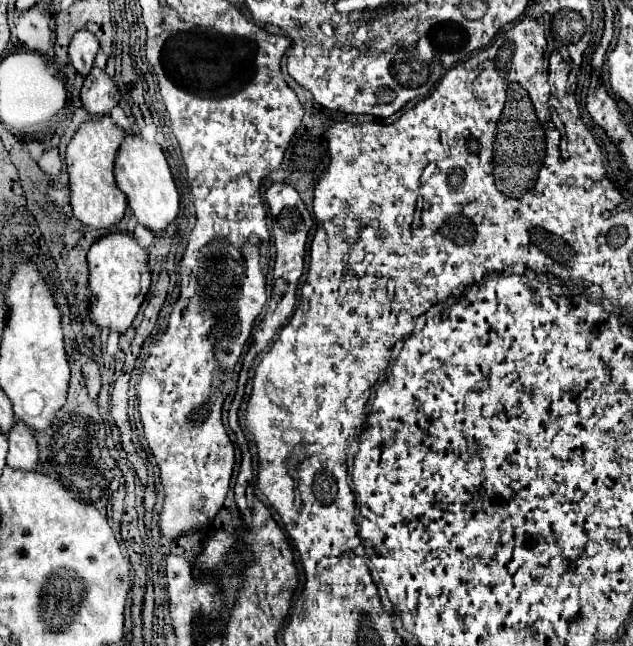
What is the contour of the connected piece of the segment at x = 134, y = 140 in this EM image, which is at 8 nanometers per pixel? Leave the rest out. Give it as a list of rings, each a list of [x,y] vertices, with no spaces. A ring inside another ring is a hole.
[[[128,133],[116,159],[116,183],[128,197],[128,205],[134,211],[140,225],[150,229],[154,235],[164,235],[168,225],[176,219],[180,209],[180,195],[166,163],[166,157],[158,143],[150,145],[140,137]]]

